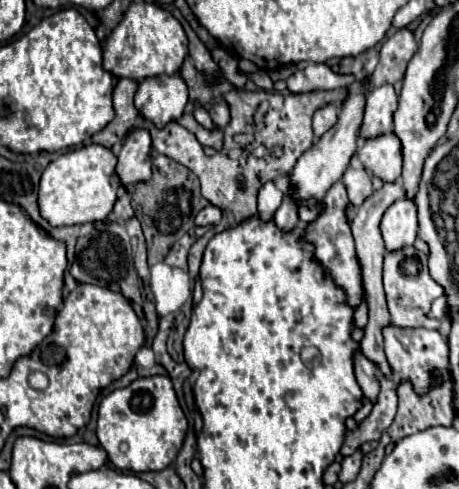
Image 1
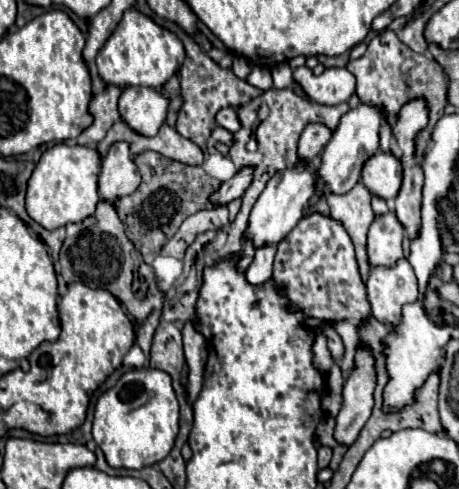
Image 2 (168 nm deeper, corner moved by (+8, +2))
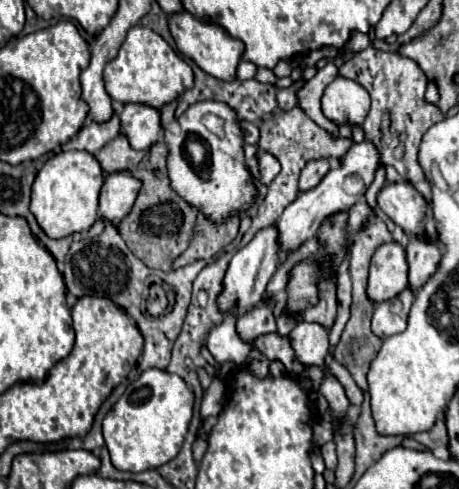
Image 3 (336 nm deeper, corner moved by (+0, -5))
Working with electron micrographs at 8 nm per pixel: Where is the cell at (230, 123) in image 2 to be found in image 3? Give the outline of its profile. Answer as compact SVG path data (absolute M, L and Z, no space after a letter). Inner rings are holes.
M242 121L240 127L242 127L242 131L244 131L244 141L250 143L250 145L256 145L258 139L260 139L260 131L258 131L258 127L252 125L252 123L248 123L248 121Z

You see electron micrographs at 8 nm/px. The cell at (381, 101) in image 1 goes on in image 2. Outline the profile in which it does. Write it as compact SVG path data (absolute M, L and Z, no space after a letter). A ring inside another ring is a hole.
M358 104L356 108L348 110L342 118L338 128L334 130L334 138L322 150L322 162L316 170L318 182L326 182L324 194L348 192L358 180L362 164L376 152L378 148L378 130L380 130L380 110L374 104Z

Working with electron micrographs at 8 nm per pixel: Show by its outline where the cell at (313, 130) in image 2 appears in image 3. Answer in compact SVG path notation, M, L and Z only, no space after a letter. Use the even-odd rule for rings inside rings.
M320 159L320 161L310 161L300 175L300 183L298 189L300 191L308 191L312 187L316 187L316 183L320 183L320 179L330 171L330 161L328 159Z

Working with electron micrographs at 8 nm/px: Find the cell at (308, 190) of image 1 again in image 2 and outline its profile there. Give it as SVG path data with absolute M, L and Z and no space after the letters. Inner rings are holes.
M298 162L292 168L276 172L266 184L260 198L256 200L250 214L250 224L244 236L252 238L256 248L260 248L262 244L278 244L300 222L314 192L316 192L316 164Z

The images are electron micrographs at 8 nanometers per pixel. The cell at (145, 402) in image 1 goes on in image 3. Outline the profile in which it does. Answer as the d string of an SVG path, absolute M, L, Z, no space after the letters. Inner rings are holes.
M162 369L144 371L134 383L128 385L120 401L110 409L102 423L106 447L114 467L120 471L138 473L156 469L174 459L188 433L192 407L194 395L184 379Z

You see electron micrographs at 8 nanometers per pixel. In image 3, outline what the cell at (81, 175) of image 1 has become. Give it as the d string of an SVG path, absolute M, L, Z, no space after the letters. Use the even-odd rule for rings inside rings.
M62 151L48 159L38 171L32 183L30 211L34 213L42 231L52 239L86 231L98 219L98 195L102 183L102 169L94 155L88 155L86 151Z

